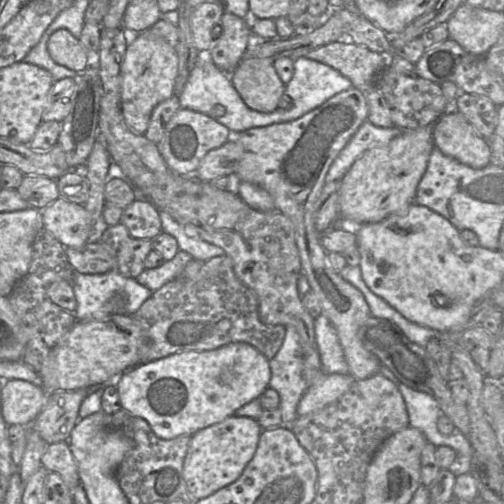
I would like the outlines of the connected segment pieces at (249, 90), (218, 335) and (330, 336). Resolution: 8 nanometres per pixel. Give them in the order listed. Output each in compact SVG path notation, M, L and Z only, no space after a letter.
M242 57L230 78L244 103L259 112L273 112L285 92L271 58Z
M226 254L218 257L213 257L205 261L202 264L200 270L194 276L178 277L175 280L166 283L160 289L153 292L152 295L141 305L141 307L133 315L129 316L133 317L133 319L139 324L144 333L143 344L141 345L139 351L140 364L157 360L178 352L214 350L229 343L236 342L244 342L254 346L268 360L270 360L277 354L277 352L281 348L286 334L285 326L267 325L260 320L258 312L258 299L255 293L237 278L233 269L233 262L231 258Z
M321 314L314 319L314 333L323 371L326 374L349 374L336 330L327 317Z

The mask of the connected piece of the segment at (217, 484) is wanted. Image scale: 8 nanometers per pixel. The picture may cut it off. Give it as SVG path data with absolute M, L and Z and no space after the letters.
M231 415L193 434L183 463L183 477L190 495L203 499L236 481L253 458L262 430L252 417Z

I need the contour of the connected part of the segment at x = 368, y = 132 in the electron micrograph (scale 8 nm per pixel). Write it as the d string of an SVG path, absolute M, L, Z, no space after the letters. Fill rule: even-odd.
M368 120L363 122L331 164L325 177L325 183L340 181L355 160L366 150L376 146L387 145L404 130L408 129L401 129L393 126L383 128L373 125Z

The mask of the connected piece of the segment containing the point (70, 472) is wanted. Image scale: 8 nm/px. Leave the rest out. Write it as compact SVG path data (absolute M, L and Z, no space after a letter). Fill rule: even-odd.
M67 441L48 444L41 464L47 471L58 473L70 490L80 484L77 463Z

